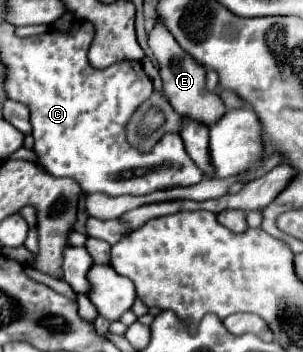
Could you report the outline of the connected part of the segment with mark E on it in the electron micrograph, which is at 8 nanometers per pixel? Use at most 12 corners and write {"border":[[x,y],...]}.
{"border":[[162,23],[148,45],[176,113],[212,125],[226,107]]}

